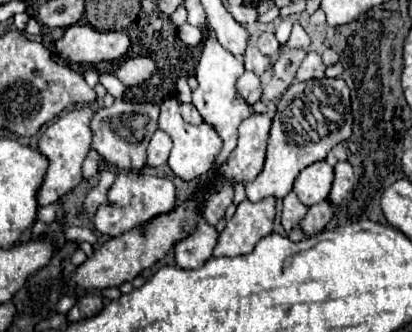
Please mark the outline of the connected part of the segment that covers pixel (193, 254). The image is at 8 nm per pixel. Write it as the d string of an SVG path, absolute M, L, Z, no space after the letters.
M199 212L195 230L175 244L177 266L199 268L201 264L205 264L205 260L211 258L215 244L217 244L217 230L203 218L203 212Z

